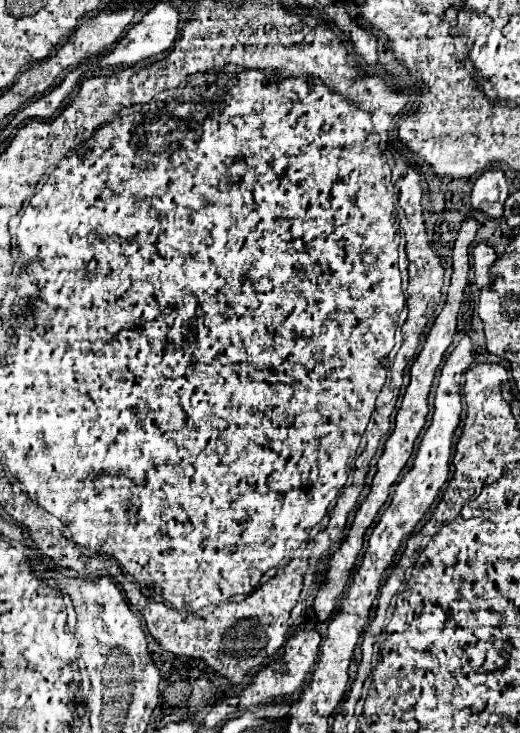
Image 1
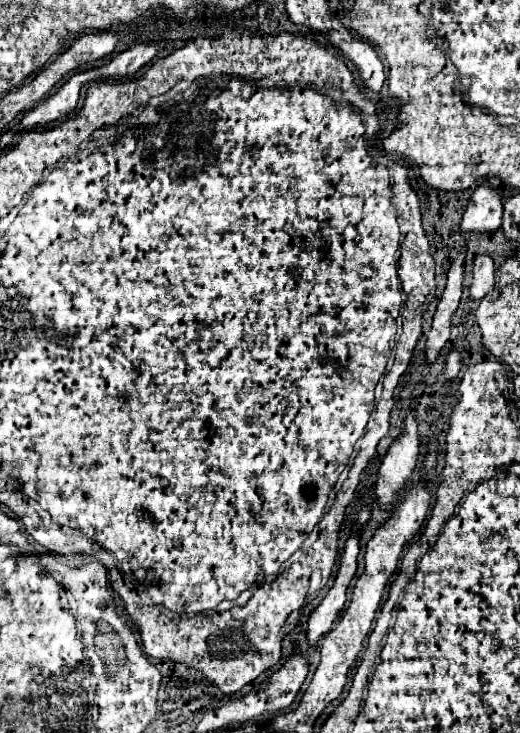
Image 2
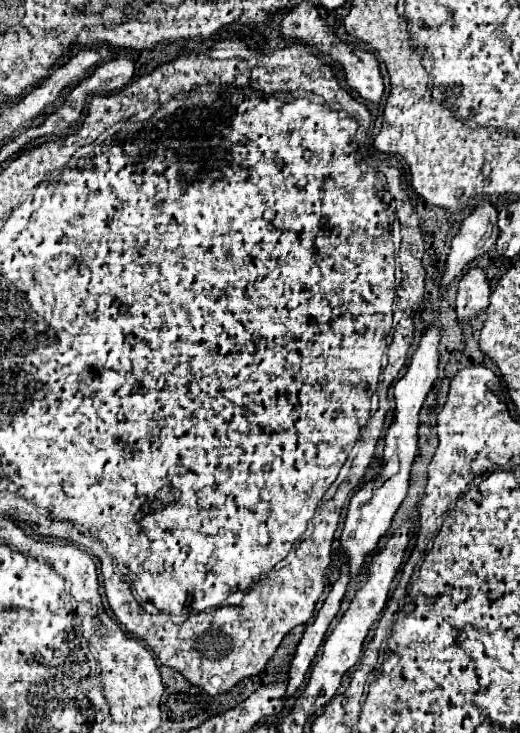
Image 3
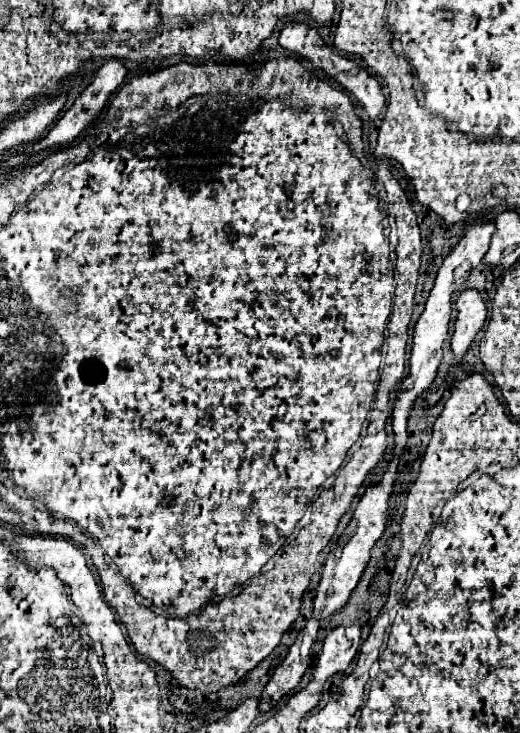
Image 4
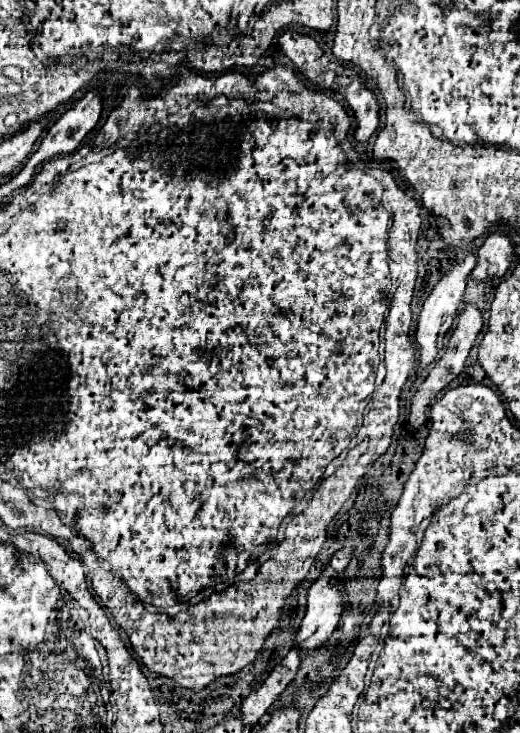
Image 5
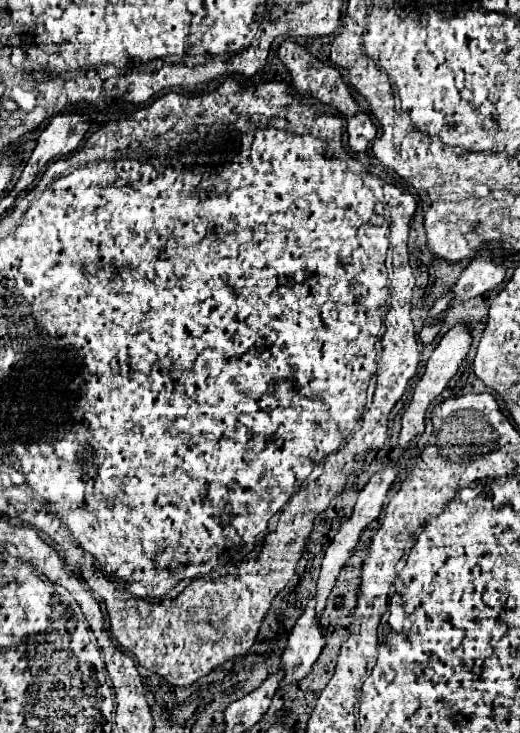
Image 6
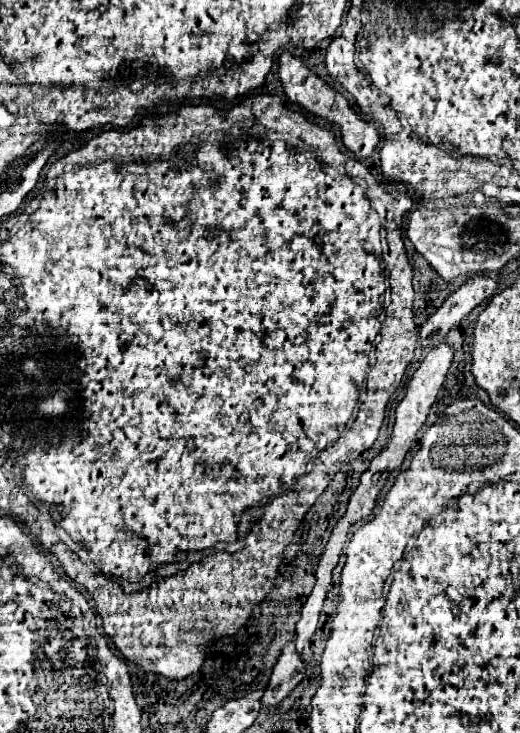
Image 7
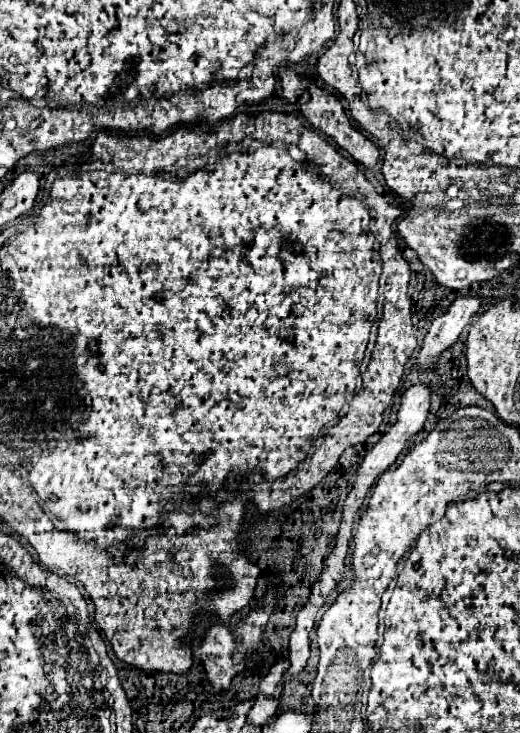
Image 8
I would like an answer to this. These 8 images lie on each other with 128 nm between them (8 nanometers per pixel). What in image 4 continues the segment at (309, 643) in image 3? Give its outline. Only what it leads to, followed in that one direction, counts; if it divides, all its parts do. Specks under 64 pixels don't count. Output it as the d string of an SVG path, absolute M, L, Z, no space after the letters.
M312 618L298 632L296 642L288 650L284 662L274 670L270 682L266 684L266 688L260 696L260 704L258 704L260 712L268 712L270 708L274 708L282 696L290 694L300 684L300 678L302 678L302 674L306 672L306 668L310 664L310 658L302 658L300 646L304 642L304 636L318 636L318 628L320 628L320 622Z

